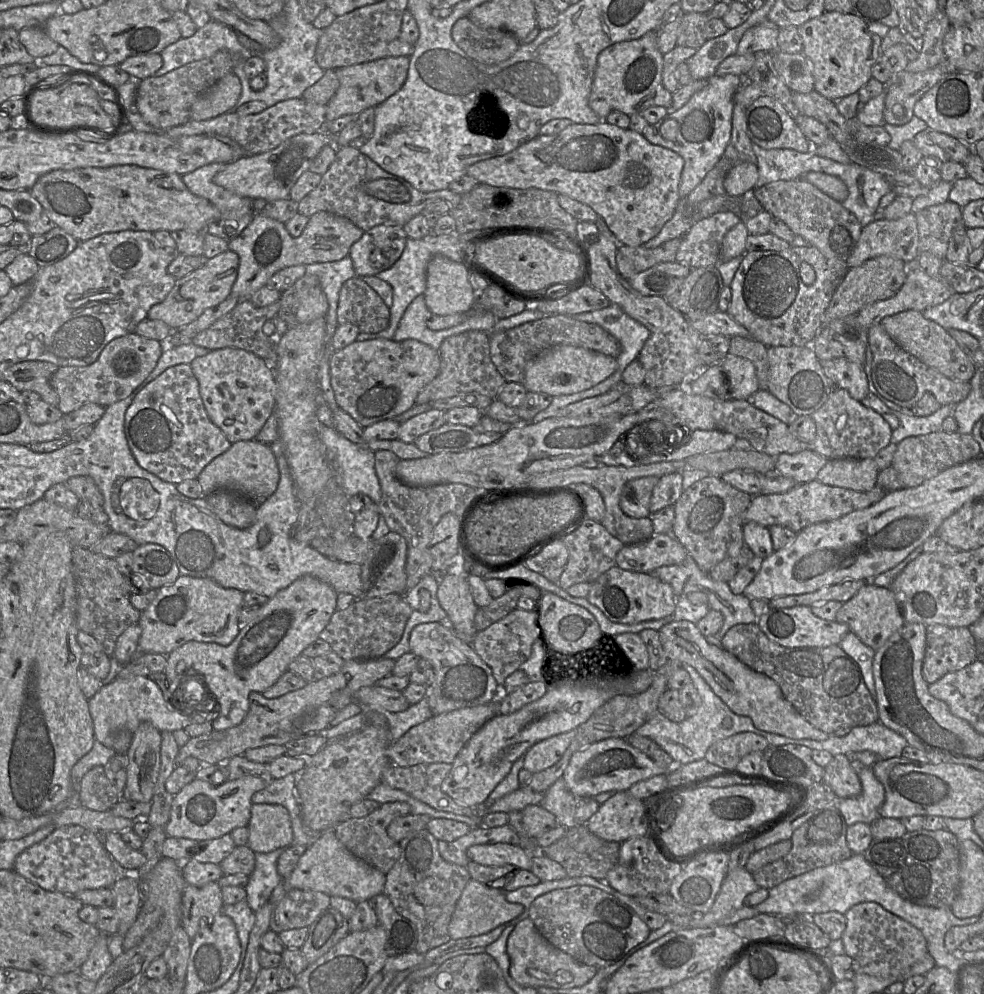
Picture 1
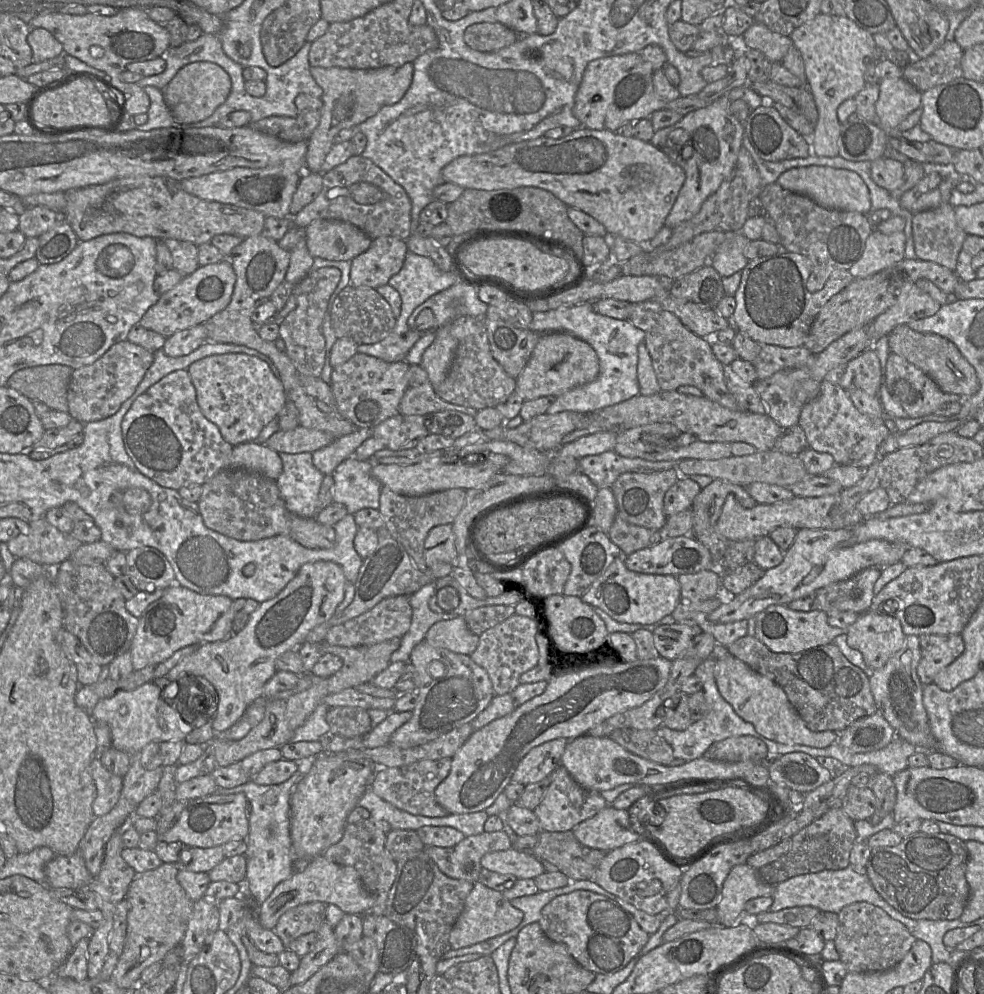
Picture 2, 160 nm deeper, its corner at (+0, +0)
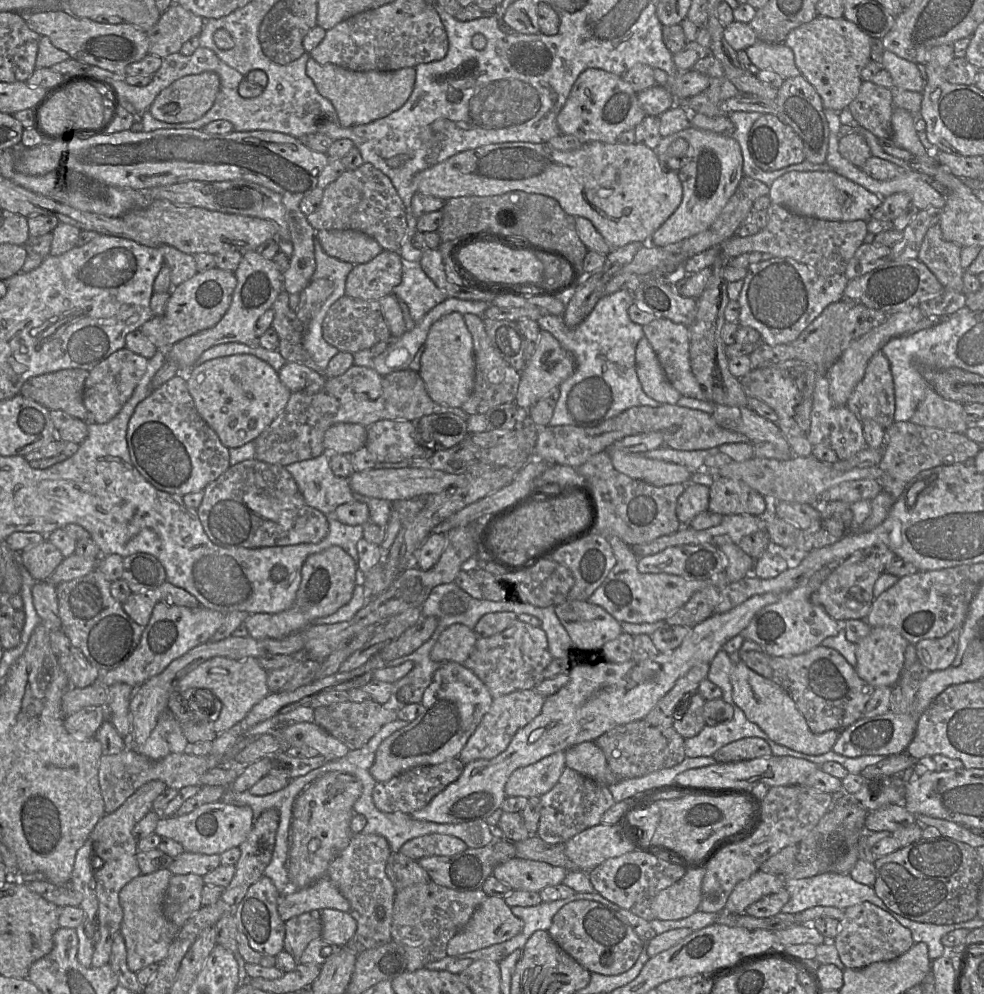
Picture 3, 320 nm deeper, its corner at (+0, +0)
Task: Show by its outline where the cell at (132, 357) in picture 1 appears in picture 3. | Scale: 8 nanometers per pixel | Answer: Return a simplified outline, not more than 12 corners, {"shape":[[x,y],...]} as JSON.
{"shape":[[124,347],[93,367],[83,404],[90,422],[113,419],[147,358]]}

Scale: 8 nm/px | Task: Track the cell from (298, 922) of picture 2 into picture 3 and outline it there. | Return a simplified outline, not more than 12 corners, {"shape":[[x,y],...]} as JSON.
{"shape":[[319,910],[285,921],[284,950],[298,962],[321,937]]}

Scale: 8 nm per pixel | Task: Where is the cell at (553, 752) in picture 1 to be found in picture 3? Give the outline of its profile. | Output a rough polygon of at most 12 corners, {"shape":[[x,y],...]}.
{"shape":[[565,751],[516,769],[506,796],[542,796],[558,782]]}

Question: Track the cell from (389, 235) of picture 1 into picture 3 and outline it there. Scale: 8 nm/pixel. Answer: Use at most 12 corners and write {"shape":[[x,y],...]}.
{"shape":[[383,250],[354,264],[345,295],[378,300],[391,295],[403,259]]}

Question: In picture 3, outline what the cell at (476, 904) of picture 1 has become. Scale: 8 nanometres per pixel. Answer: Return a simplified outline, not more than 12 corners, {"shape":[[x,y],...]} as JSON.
{"shape":[[487,896],[450,939],[455,957],[505,942],[523,926],[504,899]]}

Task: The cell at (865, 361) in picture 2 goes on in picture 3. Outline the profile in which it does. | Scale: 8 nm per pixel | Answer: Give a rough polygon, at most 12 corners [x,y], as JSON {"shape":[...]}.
{"shape":[[880,351],[846,405],[884,429],[894,423],[891,367]]}

